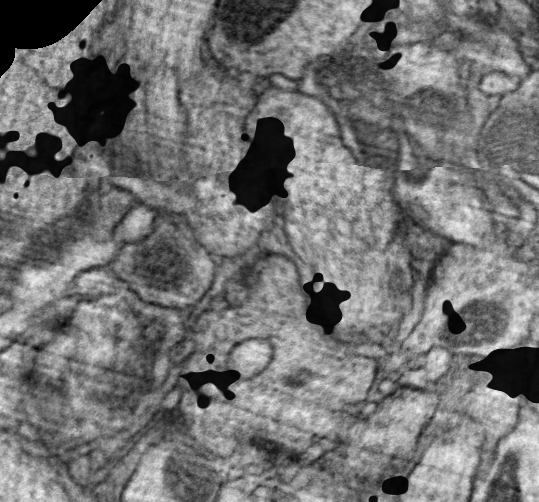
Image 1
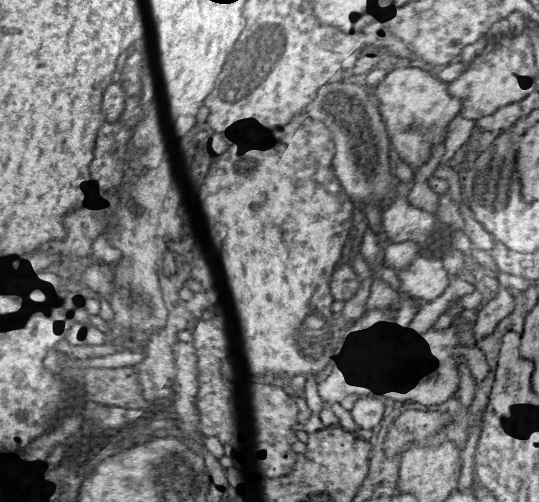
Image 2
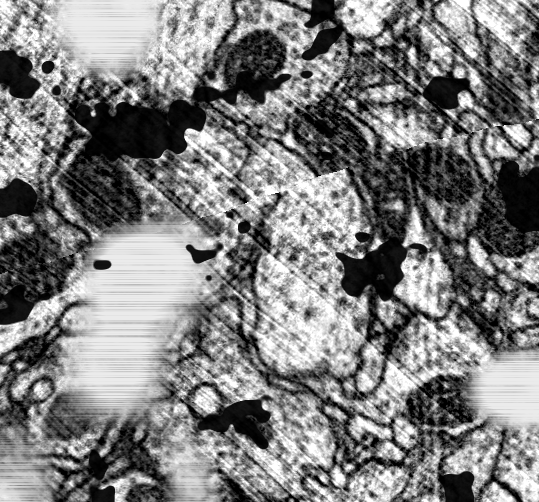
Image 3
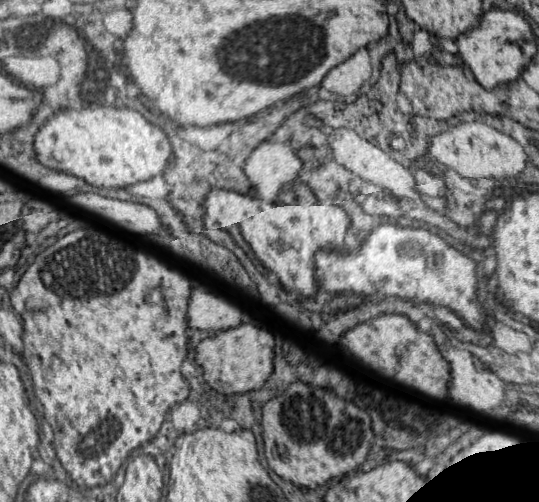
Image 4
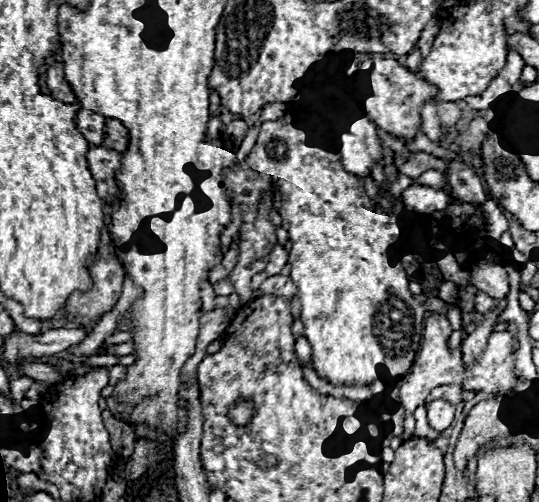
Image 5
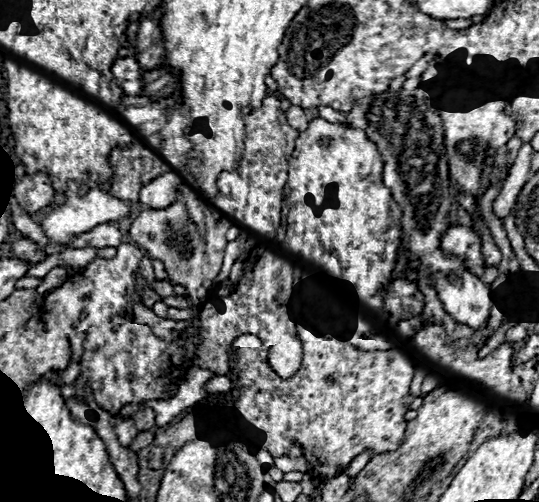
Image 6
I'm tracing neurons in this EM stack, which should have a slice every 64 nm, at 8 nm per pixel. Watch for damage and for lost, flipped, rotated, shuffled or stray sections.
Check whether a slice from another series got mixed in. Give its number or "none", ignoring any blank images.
4

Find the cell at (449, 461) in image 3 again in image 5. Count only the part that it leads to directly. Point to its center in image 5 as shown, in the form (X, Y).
(509, 474)

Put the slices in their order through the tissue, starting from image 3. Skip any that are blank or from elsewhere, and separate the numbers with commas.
3, 1, 6, 2, 5

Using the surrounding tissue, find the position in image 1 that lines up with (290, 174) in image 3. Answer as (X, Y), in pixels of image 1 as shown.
(304, 122)

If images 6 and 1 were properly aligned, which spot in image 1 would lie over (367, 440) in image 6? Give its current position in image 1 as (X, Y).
(320, 436)

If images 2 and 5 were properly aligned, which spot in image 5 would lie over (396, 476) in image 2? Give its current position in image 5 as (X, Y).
(475, 470)

